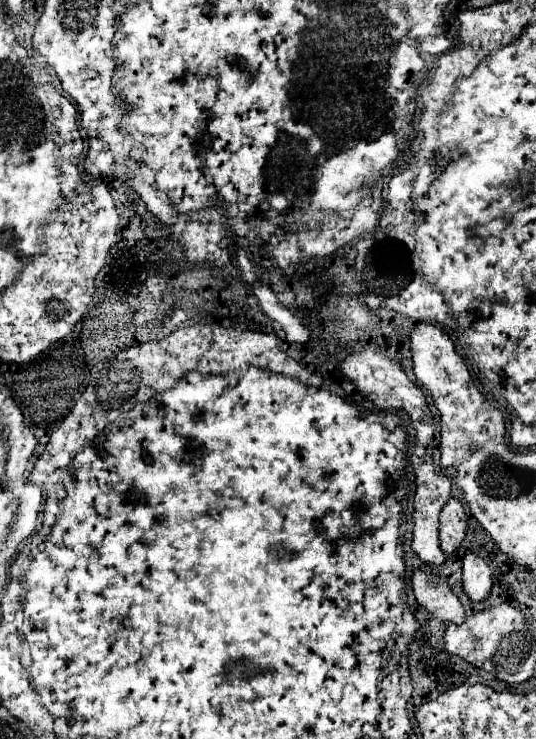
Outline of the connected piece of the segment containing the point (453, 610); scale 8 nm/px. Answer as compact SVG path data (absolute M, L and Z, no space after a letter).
M416 569L412 573L412 591L416 595L416 601L440 621L462 623L466 617L458 597L450 591L448 583L432 571Z

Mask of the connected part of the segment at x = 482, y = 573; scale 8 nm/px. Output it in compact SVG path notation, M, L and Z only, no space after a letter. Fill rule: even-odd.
M466 553L462 559L464 567L464 591L472 601L482 601L488 597L492 587L492 571L476 553Z

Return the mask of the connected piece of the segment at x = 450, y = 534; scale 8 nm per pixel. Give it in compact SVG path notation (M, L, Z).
M450 497L440 511L440 547L452 555L466 535L466 513L456 497Z

